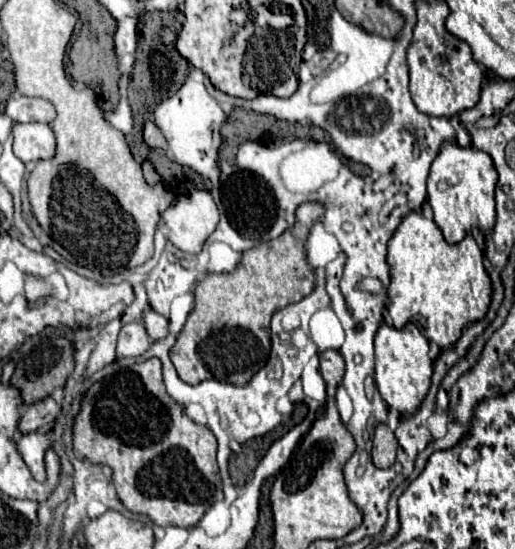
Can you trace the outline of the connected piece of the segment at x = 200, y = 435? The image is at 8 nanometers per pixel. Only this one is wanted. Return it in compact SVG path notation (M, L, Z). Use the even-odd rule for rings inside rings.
M155 357L93 383L83 397L81 413L75 417L73 451L79 459L87 459L93 465L109 465L121 503L133 513L149 515L161 527L195 527L205 511L225 497L217 467L217 439L207 427L187 417L181 405L169 397L163 383L163 365Z

